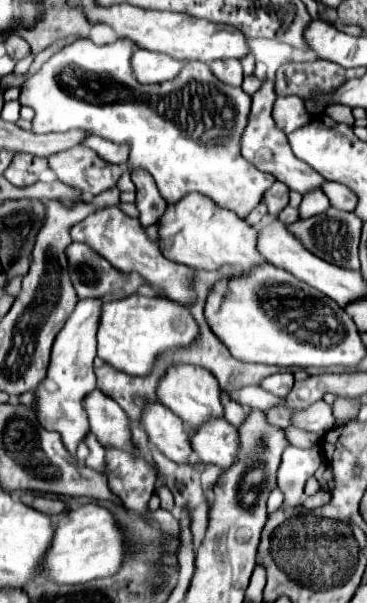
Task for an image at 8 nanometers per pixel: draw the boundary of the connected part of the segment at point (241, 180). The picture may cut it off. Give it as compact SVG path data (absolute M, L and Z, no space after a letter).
M77 39L75 43L59 49L21 87L19 103L35 111L33 131L53 133L81 129L87 135L99 135L111 143L129 145L127 167L133 171L141 169L149 173L167 205L175 205L189 193L201 193L215 205L245 217L253 207L261 203L265 189L275 183L275 177L259 173L259 169L247 165L239 153L239 139L245 129L251 97L245 95L241 87L221 85L221 81L209 73L209 67L201 65L199 61L185 63L183 71L171 83L141 85L133 75L131 55L133 41L129 39L117 39L113 45L95 45L91 39Z

